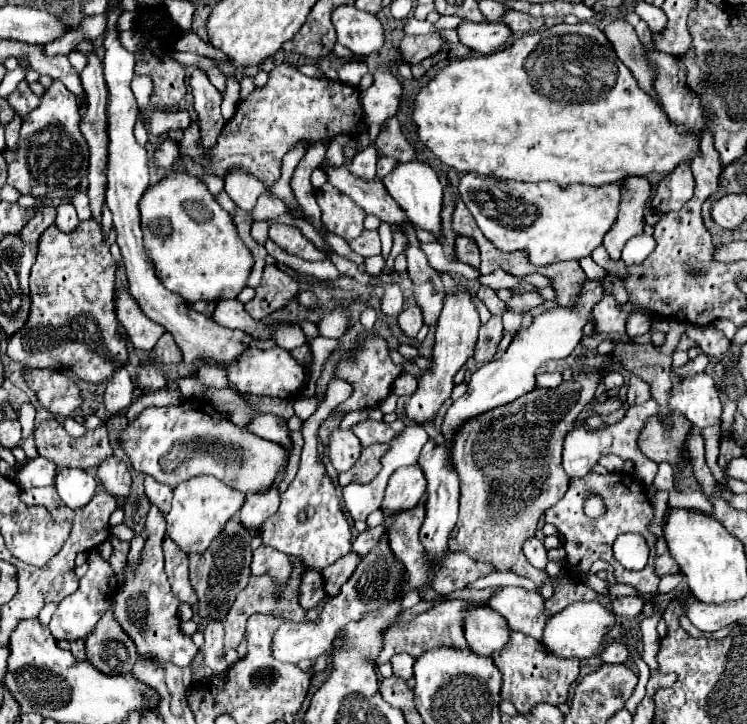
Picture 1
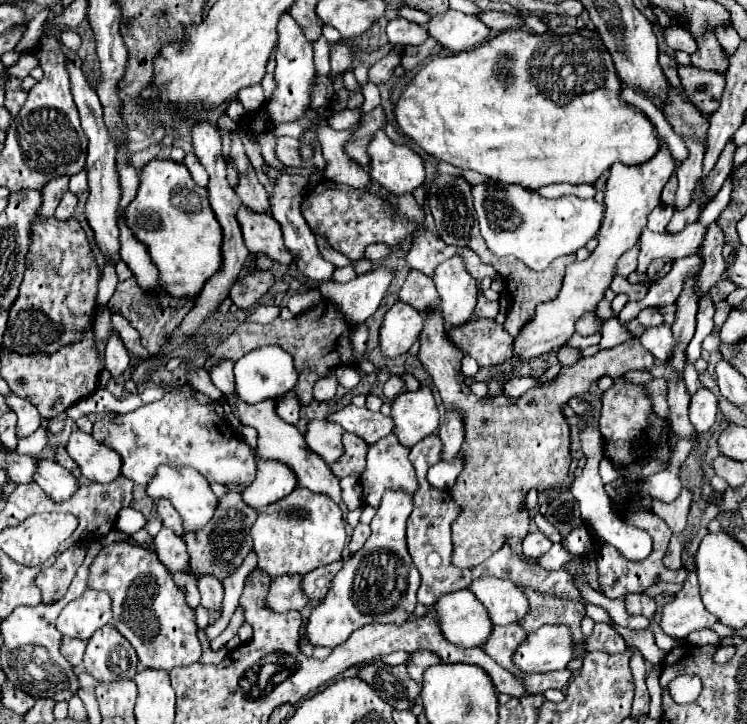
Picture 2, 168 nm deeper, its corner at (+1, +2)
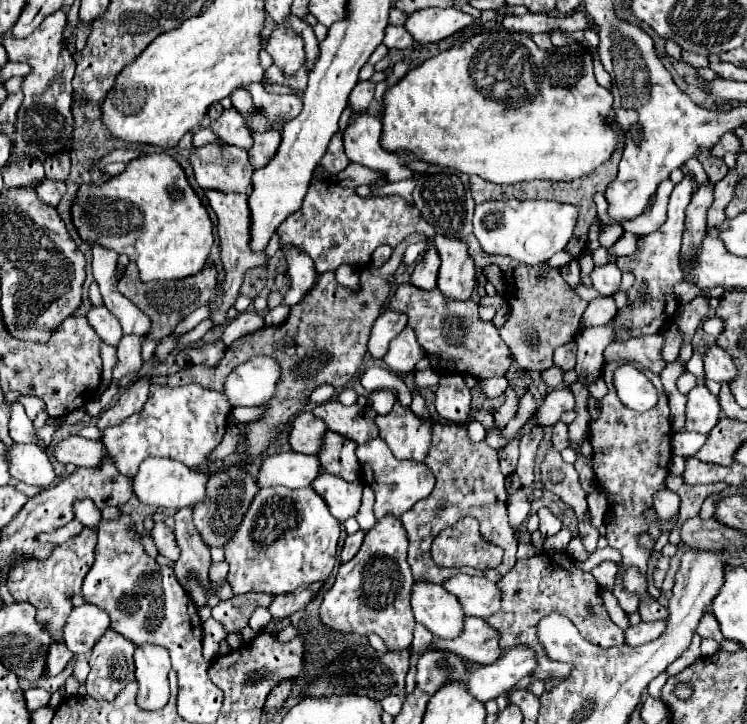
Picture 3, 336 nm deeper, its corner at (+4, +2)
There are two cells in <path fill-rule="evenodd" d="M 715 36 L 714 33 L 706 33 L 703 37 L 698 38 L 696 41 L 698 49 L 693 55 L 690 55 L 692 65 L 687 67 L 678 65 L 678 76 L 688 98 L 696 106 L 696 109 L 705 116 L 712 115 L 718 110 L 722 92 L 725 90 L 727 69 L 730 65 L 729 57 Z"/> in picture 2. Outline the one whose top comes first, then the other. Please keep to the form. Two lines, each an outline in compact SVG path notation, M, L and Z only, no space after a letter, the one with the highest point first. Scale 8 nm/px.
M706 33L697 39L698 49L693 55L690 55L691 62L692 65L705 71L726 74L730 60L715 36L714 33Z
M678 65L678 72L680 82L696 109L705 116L714 114L725 90L726 74L705 71L695 65Z

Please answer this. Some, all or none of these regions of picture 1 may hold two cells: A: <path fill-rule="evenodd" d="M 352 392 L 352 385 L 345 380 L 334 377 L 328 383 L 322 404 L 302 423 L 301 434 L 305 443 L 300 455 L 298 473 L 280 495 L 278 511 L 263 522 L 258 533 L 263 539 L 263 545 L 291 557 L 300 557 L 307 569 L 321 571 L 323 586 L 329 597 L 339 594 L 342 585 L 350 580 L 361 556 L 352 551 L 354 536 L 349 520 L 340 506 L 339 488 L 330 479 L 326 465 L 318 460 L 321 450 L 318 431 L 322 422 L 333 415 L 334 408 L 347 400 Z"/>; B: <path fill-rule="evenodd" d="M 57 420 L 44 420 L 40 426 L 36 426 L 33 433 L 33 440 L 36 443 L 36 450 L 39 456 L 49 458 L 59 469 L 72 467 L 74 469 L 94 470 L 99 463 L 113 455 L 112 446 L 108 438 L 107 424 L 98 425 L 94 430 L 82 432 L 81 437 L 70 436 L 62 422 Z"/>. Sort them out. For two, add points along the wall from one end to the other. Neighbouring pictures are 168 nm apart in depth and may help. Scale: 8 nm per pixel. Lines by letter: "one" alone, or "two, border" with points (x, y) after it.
A: two, border (352, 551), (344, 556), (342, 555), (320, 570)
B: one

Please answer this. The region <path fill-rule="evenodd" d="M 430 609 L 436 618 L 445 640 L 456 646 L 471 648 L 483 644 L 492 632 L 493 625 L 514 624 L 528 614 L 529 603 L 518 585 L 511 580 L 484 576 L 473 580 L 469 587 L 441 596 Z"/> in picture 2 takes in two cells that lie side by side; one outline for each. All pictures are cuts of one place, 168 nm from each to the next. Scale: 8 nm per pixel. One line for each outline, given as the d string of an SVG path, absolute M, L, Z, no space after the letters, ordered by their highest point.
M484 576L466 589L479 600L494 625L518 623L529 612L527 598L511 580Z
M470 590L444 594L430 609L436 613L442 636L451 644L471 648L489 639L494 624Z

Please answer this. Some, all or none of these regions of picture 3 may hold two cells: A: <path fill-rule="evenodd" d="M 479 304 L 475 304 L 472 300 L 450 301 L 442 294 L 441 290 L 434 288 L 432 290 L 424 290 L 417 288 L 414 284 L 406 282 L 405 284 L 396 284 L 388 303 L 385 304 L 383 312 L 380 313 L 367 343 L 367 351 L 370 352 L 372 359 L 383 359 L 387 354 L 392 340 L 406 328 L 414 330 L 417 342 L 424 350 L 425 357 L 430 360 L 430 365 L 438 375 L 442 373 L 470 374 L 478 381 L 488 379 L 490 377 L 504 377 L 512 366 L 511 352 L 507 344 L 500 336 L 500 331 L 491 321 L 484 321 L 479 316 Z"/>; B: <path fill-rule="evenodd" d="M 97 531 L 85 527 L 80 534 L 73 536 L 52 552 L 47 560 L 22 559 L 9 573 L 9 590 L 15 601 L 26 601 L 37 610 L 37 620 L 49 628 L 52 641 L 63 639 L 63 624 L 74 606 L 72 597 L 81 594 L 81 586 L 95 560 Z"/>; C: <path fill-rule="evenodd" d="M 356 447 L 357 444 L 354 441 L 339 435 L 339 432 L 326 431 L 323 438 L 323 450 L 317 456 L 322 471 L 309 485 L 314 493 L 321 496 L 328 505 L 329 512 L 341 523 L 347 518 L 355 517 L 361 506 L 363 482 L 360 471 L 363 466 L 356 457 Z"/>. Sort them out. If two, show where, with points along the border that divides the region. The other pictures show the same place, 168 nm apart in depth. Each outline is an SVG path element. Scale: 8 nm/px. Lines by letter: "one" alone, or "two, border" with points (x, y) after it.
A: two, border (384, 308), (402, 311), (406, 315), (407, 324)
B: one
C: two, border (322, 470), (335, 473), (350, 482), (360, 480)

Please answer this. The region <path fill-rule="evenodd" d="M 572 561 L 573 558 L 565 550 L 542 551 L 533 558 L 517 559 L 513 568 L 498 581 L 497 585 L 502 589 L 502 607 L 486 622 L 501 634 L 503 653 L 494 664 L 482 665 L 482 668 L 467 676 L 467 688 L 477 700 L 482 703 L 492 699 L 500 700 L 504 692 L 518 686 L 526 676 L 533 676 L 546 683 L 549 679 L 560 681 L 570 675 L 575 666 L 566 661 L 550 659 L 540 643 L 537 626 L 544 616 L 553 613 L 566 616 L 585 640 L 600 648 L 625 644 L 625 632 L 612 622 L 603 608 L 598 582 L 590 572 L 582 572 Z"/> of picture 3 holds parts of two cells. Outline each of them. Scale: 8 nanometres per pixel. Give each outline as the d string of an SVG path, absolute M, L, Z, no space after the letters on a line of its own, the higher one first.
M565 550L542 551L533 558L517 559L513 568L497 583L502 589L502 607L497 614L486 619L501 634L502 651L508 651L520 643L531 645L538 659L537 671L533 673L533 677L543 680L544 683L549 679L563 680L575 668L572 663L555 661L548 657L537 631L538 623L544 616L553 613L566 616L585 640L600 648L625 644L625 632L612 622L607 610L603 608L598 582L590 572L582 572L572 561L573 558Z
M520 643L503 651L494 664L482 665L482 668L467 676L467 688L482 703L500 700L501 695L518 686L522 678L533 676L537 667L534 649L531 645Z

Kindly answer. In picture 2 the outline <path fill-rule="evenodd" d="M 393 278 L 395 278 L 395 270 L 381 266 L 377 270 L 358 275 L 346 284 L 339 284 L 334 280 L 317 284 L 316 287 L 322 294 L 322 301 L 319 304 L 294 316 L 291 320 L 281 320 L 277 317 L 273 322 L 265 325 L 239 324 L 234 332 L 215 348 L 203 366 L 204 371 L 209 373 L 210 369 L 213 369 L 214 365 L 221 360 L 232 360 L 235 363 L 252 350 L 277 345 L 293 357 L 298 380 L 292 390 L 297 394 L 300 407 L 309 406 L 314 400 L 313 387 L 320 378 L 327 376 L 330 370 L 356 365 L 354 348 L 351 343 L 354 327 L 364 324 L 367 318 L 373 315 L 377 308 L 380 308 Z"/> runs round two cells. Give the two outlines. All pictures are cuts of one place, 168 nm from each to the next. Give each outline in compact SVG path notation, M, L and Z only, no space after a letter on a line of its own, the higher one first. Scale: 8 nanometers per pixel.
M381 266L377 270L358 275L346 284L329 280L316 287L322 297L333 302L345 315L345 319L356 326L364 324L380 308L393 278L395 270Z
M322 297L319 304L294 316L291 320L281 320L277 317L273 322L265 325L239 324L234 332L215 348L203 368L209 373L210 369L213 369L214 365L221 360L232 360L235 363L252 350L268 345L280 346L293 357L293 363L298 372L298 380L295 387L292 388L293 392L297 394L297 401L300 407L309 406L314 400L313 387L320 378L327 376L330 370L356 365L354 348L351 343L354 327L355 325L345 319L345 315L337 309L333 302Z

